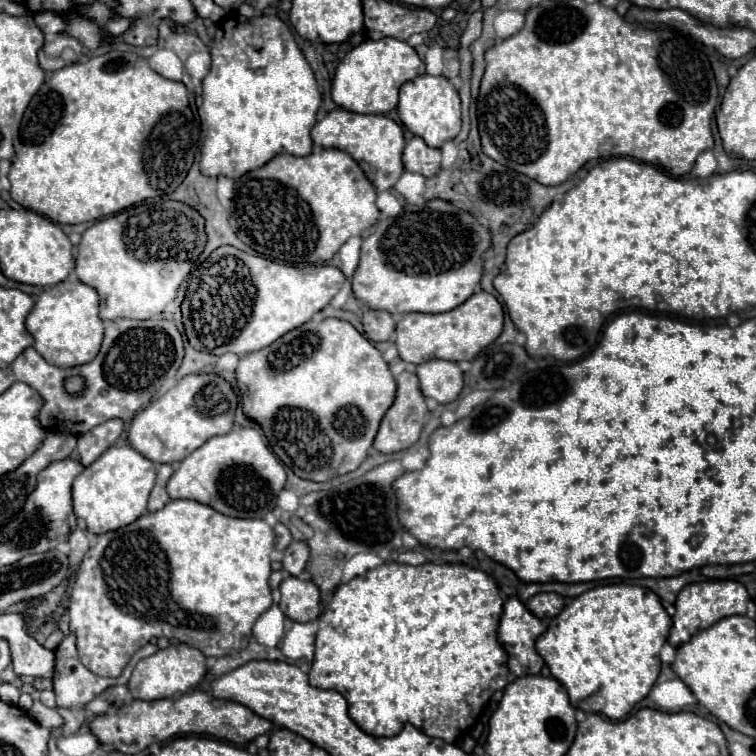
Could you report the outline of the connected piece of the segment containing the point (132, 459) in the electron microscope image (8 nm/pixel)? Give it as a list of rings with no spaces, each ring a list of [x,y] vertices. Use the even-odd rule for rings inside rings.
[[[128,444],[110,446],[96,462],[84,468],[84,472],[72,484],[74,514],[86,522],[86,532],[100,536],[114,528],[132,524],[146,512],[148,494],[156,480],[156,466]]]

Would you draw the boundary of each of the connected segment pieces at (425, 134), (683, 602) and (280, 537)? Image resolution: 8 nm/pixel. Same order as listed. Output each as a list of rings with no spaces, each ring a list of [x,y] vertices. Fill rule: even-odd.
[[[422,74],[400,88],[400,102],[398,102],[398,116],[402,124],[416,136],[420,136],[430,148],[440,148],[444,142],[454,140],[460,132],[462,118],[460,118],[460,96],[444,76],[430,76]]]
[[[702,580],[702,582],[694,582],[694,584],[684,586],[680,590],[674,606],[676,606],[676,614],[672,618],[668,642],[676,648],[676,646],[688,642],[696,632],[710,628],[714,622],[718,622],[726,616],[746,614],[748,592],[746,592],[744,584],[740,584],[736,580]]]
[[[276,524],[274,526],[274,532],[276,532],[276,548],[278,550],[284,550],[290,542],[292,542],[292,534],[290,534],[290,530],[284,526],[284,524]]]

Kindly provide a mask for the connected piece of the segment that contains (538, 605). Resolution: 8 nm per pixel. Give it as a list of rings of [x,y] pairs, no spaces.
[[[536,594],[530,598],[528,608],[540,620],[550,620],[558,616],[558,612],[564,608],[564,600],[558,594]]]

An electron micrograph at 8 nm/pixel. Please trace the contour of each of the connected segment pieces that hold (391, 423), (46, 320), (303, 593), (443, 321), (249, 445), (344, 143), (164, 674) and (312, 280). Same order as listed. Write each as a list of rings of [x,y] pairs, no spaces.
[[[402,372],[398,378],[396,378],[396,384],[398,384],[398,390],[396,390],[396,398],[392,402],[392,406],[388,408],[388,412],[384,414],[382,422],[380,422],[380,430],[374,438],[374,444],[372,448],[380,454],[394,454],[394,452],[400,452],[400,450],[406,450],[410,448],[412,444],[418,442],[420,438],[420,432],[422,432],[422,426],[424,426],[424,420],[426,420],[426,414],[428,414],[428,408],[424,404],[424,396],[420,392],[420,386],[418,386],[418,378],[416,374],[412,372]]]
[[[66,280],[42,290],[32,312],[26,318],[26,330],[32,334],[34,348],[46,362],[58,368],[72,368],[90,362],[98,354],[104,334],[102,320],[98,318],[96,290],[78,280]]]
[[[288,576],[280,584],[280,608],[294,622],[310,622],[318,618],[320,590],[312,580]]]
[[[476,292],[464,304],[444,314],[406,314],[396,324],[396,348],[400,358],[410,364],[422,364],[432,358],[454,362],[474,360],[480,350],[484,350],[500,336],[502,326],[504,312],[500,302],[488,292]]]
[[[236,428],[224,436],[214,436],[180,462],[168,480],[168,496],[190,498],[212,506],[226,516],[264,518],[274,510],[276,496],[286,484],[286,472],[272,450],[254,428]]]
[[[338,108],[328,112],[326,118],[312,128],[312,140],[322,148],[336,148],[336,150],[348,152],[360,164],[360,168],[366,172],[366,176],[372,180],[378,192],[390,190],[400,178],[400,174],[404,172],[404,166],[400,160],[402,148],[404,148],[404,134],[402,134],[402,128],[388,116],[356,114],[356,112]]]
[[[170,644],[164,650],[158,650],[156,654],[142,658],[132,672],[132,678],[128,682],[128,690],[138,700],[158,700],[158,698],[174,698],[176,694],[184,694],[192,688],[196,688],[208,672],[206,656],[190,646],[190,644]]]
[[[220,246],[210,254],[210,262],[218,266],[218,274],[210,270],[208,260],[204,260],[188,280],[188,292],[182,300],[182,322],[184,332],[194,350],[210,352],[214,356],[232,352],[238,356],[246,356],[250,352],[262,350],[270,346],[274,340],[284,336],[286,332],[302,326],[308,322],[316,312],[330,304],[334,294],[346,282],[344,274],[334,266],[308,266],[308,268],[294,268],[294,266],[280,266],[268,258],[246,254],[234,246]]]

